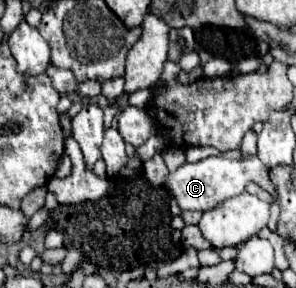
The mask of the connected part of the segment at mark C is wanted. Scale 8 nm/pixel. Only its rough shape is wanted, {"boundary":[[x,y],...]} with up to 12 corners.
{"boundary":[[256,155],[206,157],[168,173],[164,189],[182,211],[208,211],[254,181],[280,207]]}

